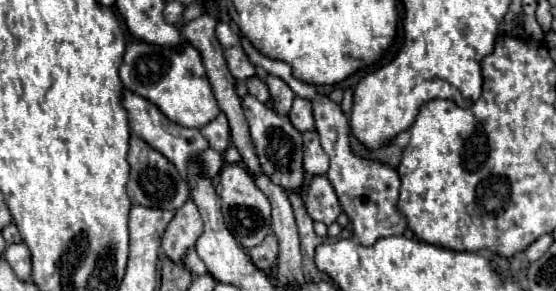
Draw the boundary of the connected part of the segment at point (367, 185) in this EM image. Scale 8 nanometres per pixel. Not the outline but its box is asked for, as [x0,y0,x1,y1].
[242,38,408,246]

